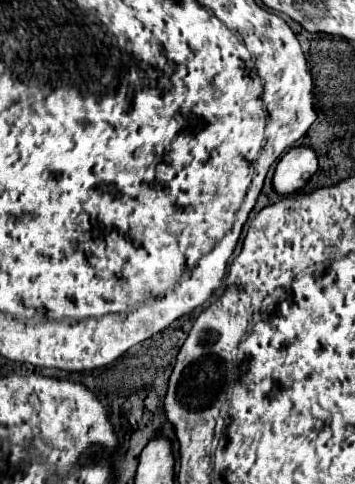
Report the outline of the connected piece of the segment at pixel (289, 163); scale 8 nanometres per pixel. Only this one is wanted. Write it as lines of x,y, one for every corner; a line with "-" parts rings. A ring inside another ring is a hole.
292,147
276,165
272,187
278,195
290,197
300,193
300,189
310,181
310,177
318,171
316,153
306,147

